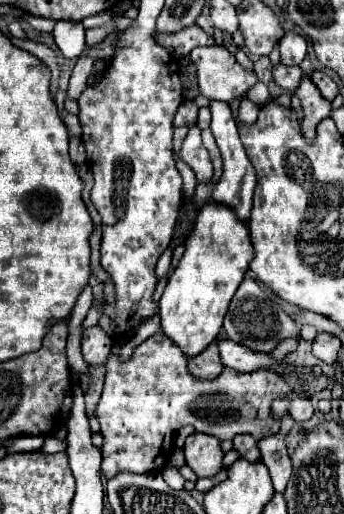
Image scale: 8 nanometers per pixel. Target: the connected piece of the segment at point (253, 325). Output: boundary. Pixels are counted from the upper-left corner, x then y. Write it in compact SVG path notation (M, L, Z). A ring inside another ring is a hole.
M245 275L241 287L237 289L237 293L235 293L235 297L233 297L231 305L229 305L229 311L225 315L223 329L227 333L227 339L237 341L239 345L245 345L247 349L253 349L257 353L271 353L281 341L285 341L289 337L297 337L299 339L297 353L311 355L309 353L309 349L311 349L309 347L309 341L303 341L297 323L285 311L281 311L281 307L277 303L273 303L263 293L263 289L257 285L257 281L251 279L249 275Z

